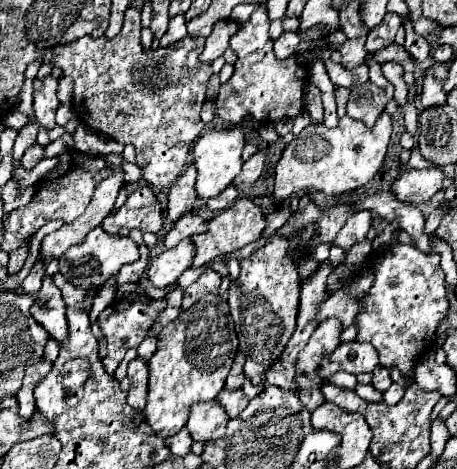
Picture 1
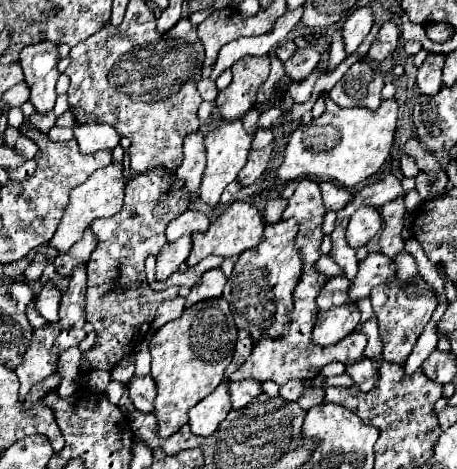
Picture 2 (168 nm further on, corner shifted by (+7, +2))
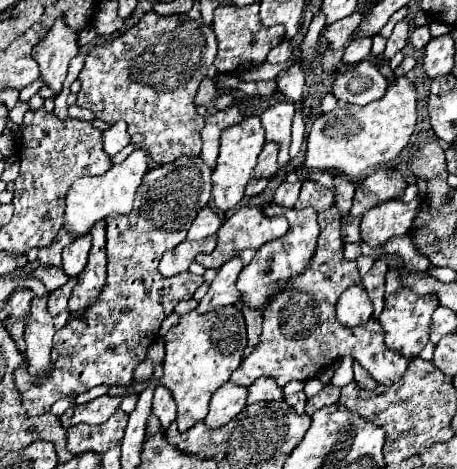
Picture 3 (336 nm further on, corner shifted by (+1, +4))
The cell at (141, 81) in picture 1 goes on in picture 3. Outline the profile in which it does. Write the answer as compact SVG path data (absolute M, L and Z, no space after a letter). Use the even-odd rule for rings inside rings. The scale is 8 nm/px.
M199 6L183 16L159 16L155 10L145 12L139 22L123 32L109 44L97 44L85 58L85 66L79 72L81 90L77 94L77 106L87 108L95 118L113 124L117 120L127 122L129 134L143 134L149 158L155 164L169 164L181 156L199 156L201 130L205 126L203 116L197 114L195 94L199 82L207 76L207 68L213 64L217 54L217 38L209 24L201 20Z

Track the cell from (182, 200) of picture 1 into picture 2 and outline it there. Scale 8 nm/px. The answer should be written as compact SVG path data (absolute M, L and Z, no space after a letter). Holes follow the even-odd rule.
M195 132L185 136L185 158L183 164L175 170L177 178L181 178L187 186L187 190L193 194L199 190L201 184L201 176L205 170L205 134L203 132Z

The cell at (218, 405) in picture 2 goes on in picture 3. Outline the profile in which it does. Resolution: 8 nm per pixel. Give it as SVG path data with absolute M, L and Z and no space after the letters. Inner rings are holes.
M233 382L223 384L209 402L209 414L203 420L207 428L219 428L227 424L233 416L237 416L245 408L247 388L237 386Z

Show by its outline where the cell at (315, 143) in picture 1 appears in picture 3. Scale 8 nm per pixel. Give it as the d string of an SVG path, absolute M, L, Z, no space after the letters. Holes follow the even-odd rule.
M401 76L385 96L367 106L355 106L339 102L335 110L321 114L307 136L305 168L307 170L329 170L339 172L347 178L359 178L369 170L375 170L393 160L409 142L417 122L417 96L413 84Z

